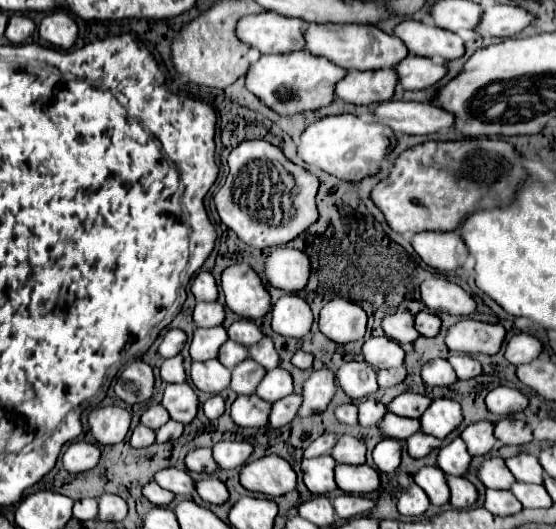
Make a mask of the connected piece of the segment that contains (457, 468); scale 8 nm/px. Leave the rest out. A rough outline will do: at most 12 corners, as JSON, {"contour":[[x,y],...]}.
{"contour":[[461,438],[439,450],[439,468],[465,476],[471,454]]}

